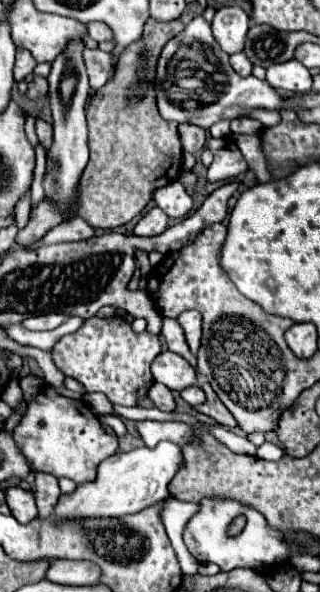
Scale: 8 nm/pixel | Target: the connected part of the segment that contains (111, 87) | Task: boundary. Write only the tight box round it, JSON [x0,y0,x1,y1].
[76,18,184,230]

